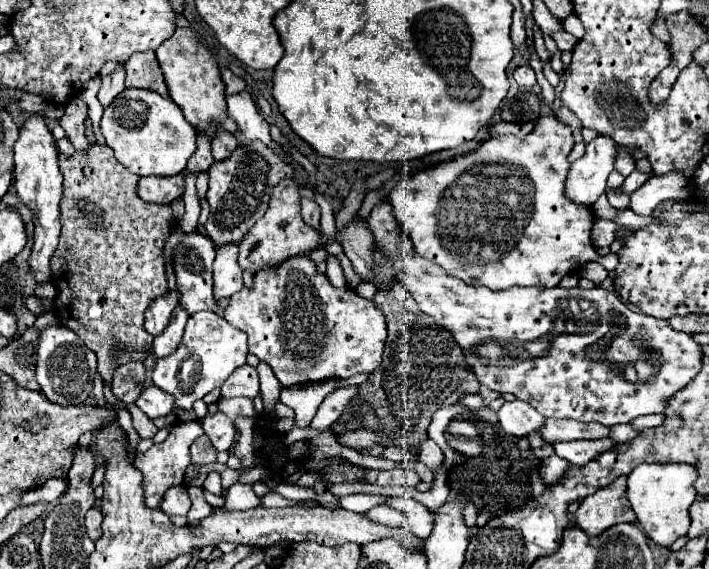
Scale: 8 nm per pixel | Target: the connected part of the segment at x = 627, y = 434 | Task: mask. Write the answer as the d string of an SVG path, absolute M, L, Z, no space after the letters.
M616 425L616 427L612 427L614 429L614 433L610 433L610 437L612 439L616 439L618 443L624 443L624 441L630 441L632 437L636 437L640 431L638 429L634 429L632 425Z

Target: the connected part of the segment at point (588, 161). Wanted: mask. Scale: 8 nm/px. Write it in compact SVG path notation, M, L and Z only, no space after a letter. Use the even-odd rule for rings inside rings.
M596 137L586 143L586 153L570 165L564 193L578 205L592 207L606 191L606 179L614 169L616 143L610 137Z

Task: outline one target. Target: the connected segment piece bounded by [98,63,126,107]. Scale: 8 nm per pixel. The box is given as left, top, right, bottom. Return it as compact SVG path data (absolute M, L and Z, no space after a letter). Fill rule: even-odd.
M122 63L102 79L102 85L100 85L100 91L98 91L98 99L102 103L102 107L108 107L112 103L112 99L122 93L126 87L124 87L124 77L126 77L126 71L122 67Z

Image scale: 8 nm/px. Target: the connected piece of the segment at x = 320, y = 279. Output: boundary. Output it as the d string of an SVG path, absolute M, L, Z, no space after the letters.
M306 255L290 257L274 269L256 273L252 291L242 289L230 297L224 319L248 335L250 353L270 363L282 387L372 373L382 363L386 341L382 313L352 289L334 289Z

